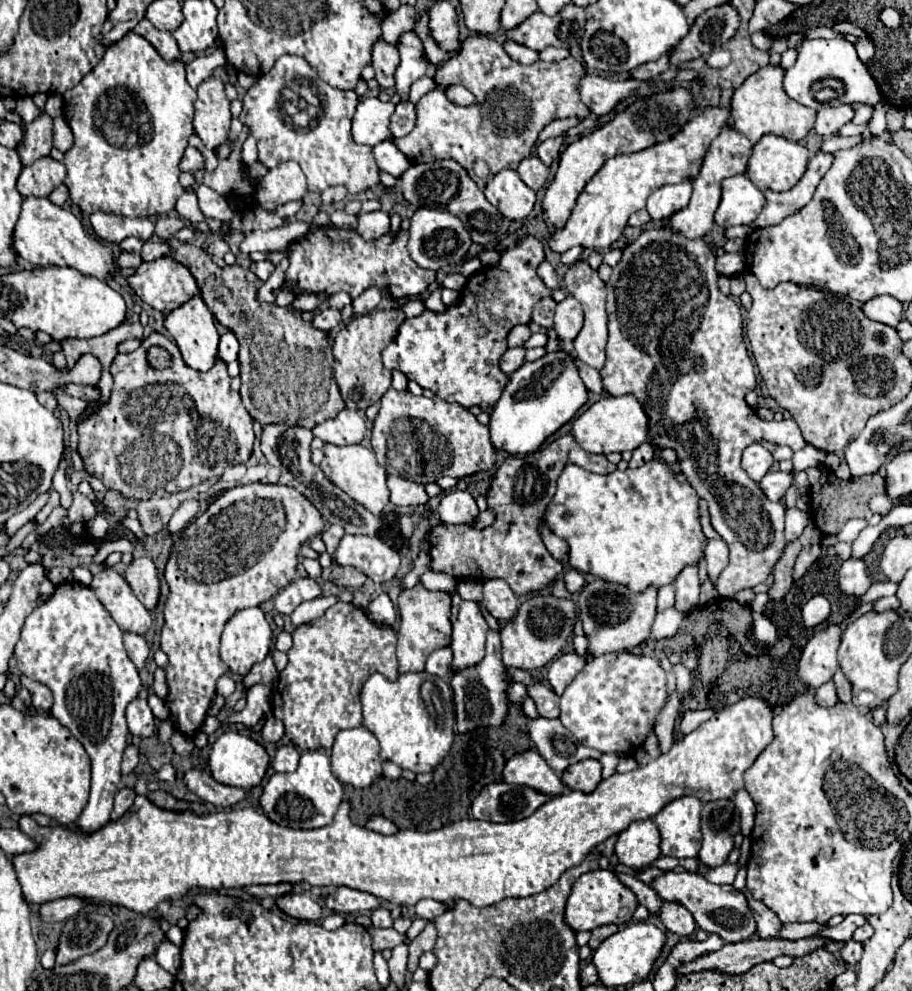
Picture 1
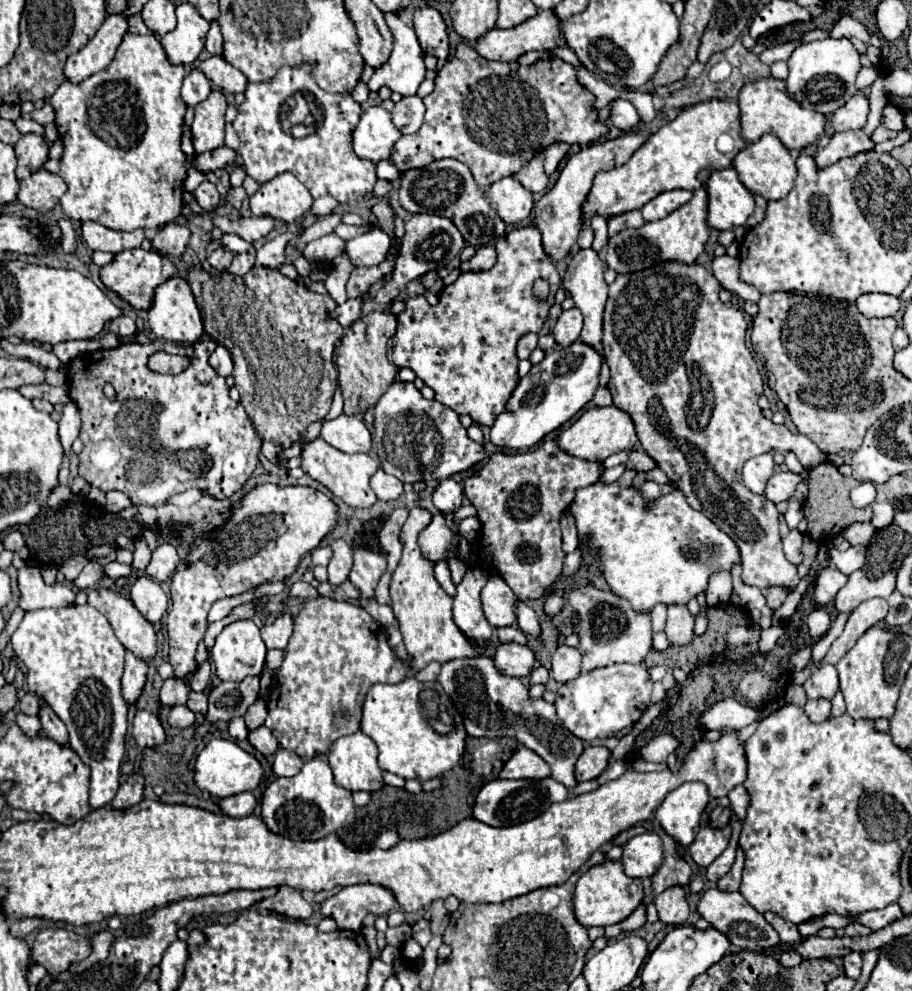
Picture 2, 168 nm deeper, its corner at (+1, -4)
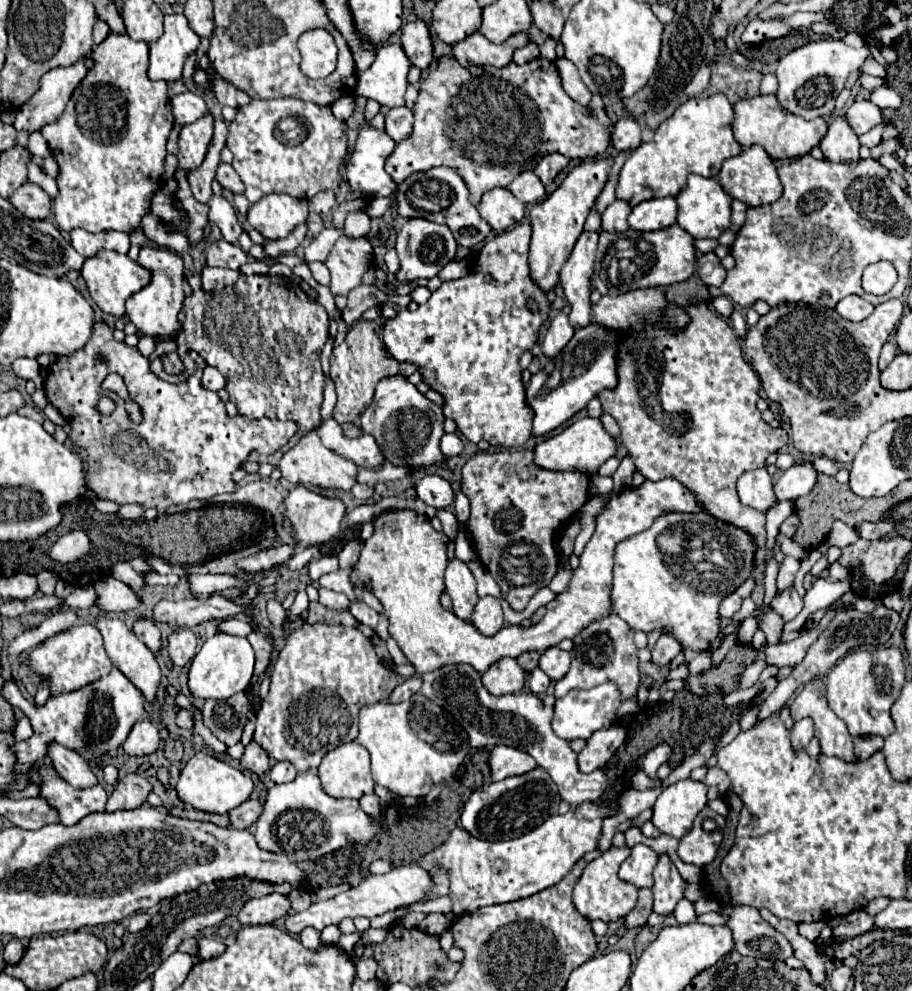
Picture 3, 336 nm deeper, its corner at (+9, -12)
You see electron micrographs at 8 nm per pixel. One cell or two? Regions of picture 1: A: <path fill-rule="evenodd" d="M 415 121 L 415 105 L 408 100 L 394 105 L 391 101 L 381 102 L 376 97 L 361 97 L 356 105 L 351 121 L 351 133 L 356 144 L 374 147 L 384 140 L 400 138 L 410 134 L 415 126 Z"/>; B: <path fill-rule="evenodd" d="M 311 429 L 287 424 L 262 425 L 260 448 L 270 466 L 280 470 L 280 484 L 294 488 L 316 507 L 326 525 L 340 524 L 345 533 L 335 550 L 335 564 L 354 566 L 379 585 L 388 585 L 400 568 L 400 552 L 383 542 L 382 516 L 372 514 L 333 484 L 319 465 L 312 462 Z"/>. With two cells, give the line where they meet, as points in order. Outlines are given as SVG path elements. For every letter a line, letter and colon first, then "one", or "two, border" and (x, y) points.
A: two, border (395, 105), (388, 124), (389, 132), (393, 137)
B: two, border (345, 533), (364, 534), (381, 539)

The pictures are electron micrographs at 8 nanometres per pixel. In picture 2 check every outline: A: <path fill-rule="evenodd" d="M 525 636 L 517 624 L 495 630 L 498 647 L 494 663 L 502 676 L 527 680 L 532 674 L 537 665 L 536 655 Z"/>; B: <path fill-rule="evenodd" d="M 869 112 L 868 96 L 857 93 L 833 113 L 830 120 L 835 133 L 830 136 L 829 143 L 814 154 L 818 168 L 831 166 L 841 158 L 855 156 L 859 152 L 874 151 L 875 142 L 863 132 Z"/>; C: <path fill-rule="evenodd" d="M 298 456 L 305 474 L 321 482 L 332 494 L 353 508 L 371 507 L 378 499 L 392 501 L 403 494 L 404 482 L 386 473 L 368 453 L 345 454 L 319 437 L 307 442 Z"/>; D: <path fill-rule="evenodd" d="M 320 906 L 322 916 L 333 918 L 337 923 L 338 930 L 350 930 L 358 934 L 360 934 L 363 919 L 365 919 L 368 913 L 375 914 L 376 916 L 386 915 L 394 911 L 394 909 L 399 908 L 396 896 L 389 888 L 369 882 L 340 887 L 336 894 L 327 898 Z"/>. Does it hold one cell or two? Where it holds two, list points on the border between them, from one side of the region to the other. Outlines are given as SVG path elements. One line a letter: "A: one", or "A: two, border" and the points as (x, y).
A: two, border (498, 643), (514, 641), (520, 645), (527, 646)
B: two, border (862, 129), (852, 128), (835, 132)
C: two, border (379, 466), (369, 481), (370, 488), (377, 499)
D: one

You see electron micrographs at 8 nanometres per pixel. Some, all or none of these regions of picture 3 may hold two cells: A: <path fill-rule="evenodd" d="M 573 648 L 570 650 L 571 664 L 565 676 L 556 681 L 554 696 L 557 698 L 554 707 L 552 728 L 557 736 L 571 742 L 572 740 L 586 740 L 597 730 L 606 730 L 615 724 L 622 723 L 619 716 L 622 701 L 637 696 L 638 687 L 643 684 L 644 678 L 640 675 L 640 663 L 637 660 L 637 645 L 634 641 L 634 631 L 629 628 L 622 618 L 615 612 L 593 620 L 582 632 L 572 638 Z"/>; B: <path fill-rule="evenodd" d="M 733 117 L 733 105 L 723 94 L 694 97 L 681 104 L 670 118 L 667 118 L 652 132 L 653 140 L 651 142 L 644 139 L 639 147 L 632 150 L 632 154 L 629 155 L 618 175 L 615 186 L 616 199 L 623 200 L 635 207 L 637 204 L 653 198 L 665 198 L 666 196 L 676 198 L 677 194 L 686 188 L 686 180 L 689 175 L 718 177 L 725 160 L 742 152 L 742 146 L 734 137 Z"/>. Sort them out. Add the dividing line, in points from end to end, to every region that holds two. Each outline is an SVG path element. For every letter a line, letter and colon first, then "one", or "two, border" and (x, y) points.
A: two, border (556, 697), (562, 696), (573, 688), (586, 689), (610, 679), (621, 692), (622, 700)
B: one

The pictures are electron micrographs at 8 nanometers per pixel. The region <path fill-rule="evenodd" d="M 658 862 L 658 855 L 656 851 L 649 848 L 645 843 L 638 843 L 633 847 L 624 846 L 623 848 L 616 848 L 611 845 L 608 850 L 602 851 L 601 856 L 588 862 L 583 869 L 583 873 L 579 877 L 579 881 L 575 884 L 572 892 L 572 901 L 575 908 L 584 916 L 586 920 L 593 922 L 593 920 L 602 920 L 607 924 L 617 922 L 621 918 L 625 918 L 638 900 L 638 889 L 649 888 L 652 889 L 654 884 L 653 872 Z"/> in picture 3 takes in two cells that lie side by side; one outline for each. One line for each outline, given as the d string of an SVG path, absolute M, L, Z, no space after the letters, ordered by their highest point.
M645 843L630 847L631 854L621 863L618 872L620 880L633 884L637 889L652 889L654 884L653 872L658 862L656 851Z
M611 845L608 850L602 851L601 856L588 862L583 869L583 873L579 877L579 881L575 884L572 892L572 901L575 908L584 916L586 920L602 920L607 924L617 922L621 918L625 918L638 900L638 889L629 882L620 880L618 876L621 863L631 854L630 847L616 848Z

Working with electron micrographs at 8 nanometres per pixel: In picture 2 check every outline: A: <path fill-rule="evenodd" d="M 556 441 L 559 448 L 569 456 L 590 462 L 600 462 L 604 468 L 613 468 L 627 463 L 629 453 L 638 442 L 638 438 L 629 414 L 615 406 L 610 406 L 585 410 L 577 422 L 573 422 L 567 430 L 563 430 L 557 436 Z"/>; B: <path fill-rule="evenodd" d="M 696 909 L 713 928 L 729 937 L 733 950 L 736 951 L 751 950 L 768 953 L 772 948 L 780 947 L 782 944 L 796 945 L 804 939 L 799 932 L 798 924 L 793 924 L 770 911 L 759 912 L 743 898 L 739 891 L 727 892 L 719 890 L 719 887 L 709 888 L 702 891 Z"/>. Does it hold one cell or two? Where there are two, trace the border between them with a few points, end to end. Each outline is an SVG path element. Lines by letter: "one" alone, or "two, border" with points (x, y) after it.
A: two, border (629, 451), (617, 451), (609, 455), (602, 463)
B: two, border (764, 913), (763, 917), (776, 930), (782, 943)

